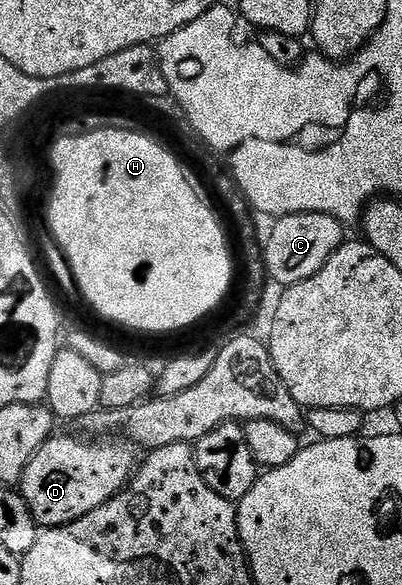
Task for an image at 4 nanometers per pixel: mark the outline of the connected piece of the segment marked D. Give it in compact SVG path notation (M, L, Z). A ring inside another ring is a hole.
M51 437L22 471L20 493L43 527L68 527L80 517L100 509L122 492L136 470L135 448L122 437L102 437L97 441Z

